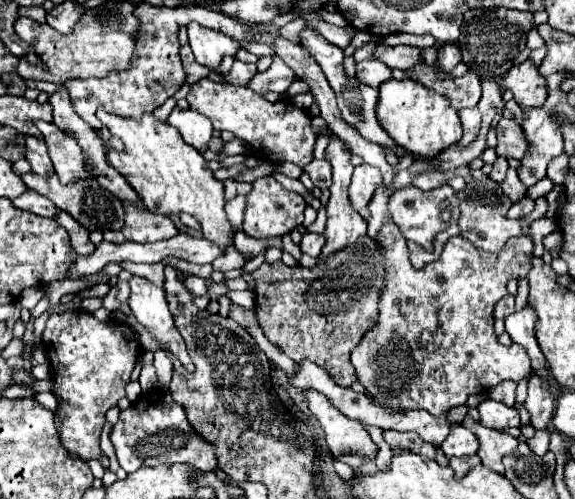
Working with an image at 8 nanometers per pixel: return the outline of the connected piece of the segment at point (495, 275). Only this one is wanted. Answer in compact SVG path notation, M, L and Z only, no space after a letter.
M483 81L483 97L477 107L483 113L481 131L477 139L467 145L451 145L435 157L439 165L427 159L413 161L405 171L393 175L391 185L379 185L367 209L367 235L377 241L383 253L383 287L379 297L377 323L363 335L351 353L359 383L369 393L375 405L395 409L425 409L431 415L443 415L451 407L463 405L469 395L485 393L497 383L511 379L519 381L531 373L531 361L521 345L501 345L493 331L493 307L507 295L507 281L511 277L525 277L531 269L533 241L531 237L513 237L499 253L475 249L465 237L451 237L437 261L415 269L409 261L407 241L399 227L393 223L387 201L399 189L413 185L413 179L427 171L451 171L467 167L473 159L481 157L493 117L503 111L501 89L493 81Z

